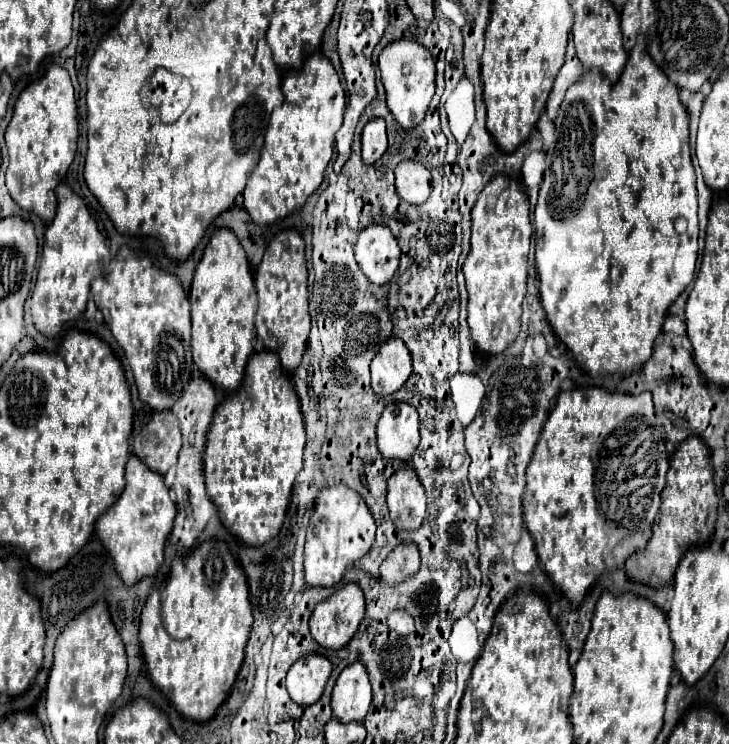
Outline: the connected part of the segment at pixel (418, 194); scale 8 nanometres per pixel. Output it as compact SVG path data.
M401 162L395 168L397 196L407 204L423 204L431 194L431 174L419 162Z

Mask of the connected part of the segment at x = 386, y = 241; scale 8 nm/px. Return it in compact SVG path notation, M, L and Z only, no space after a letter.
M373 224L359 234L355 260L371 284L387 286L399 268L399 258L401 250L389 228Z

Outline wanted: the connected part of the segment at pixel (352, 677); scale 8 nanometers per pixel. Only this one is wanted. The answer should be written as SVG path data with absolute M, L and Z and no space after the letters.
M361 662L351 664L337 678L331 698L333 716L341 722L363 722L371 704L371 684Z

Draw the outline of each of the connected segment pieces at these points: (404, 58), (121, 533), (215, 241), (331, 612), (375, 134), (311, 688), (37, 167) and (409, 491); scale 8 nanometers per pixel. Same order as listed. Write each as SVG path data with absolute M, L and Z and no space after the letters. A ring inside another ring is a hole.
M399 40L381 52L379 70L381 70L381 82L387 92L387 108L393 114L395 122L403 130L415 128L419 122L423 122L429 102L435 94L435 62L431 54L415 42Z
M131 456L127 462L127 484L119 500L97 520L99 540L115 558L115 566L125 584L135 584L143 576L153 576L163 564L165 540L173 528L177 506L169 496L169 488L163 484L163 476Z
M219 228L199 260L189 290L191 322L193 322L193 360L203 376L217 388L235 390L243 378L247 358L253 352L255 338L255 310L257 294L253 286L253 274L239 238L229 228Z
M345 584L313 610L309 620L311 636L319 646L339 650L353 638L363 616L365 598L361 588L357 584Z
M381 118L367 122L361 134L361 142L363 142L363 162L367 166L373 166L387 152L385 122Z
M309 654L299 658L287 672L287 690L295 704L313 706L323 696L331 676L331 662L325 656Z
M51 64L45 74L29 84L17 98L13 118L5 132L9 150L7 190L11 198L27 212L51 222L57 212L55 188L65 178L77 150L77 108L75 90L65 68Z
M411 462L401 466L389 480L387 506L397 530L413 532L425 518L425 490L411 470Z

